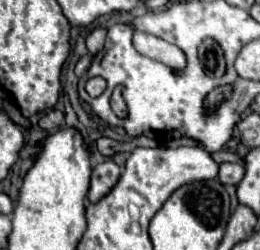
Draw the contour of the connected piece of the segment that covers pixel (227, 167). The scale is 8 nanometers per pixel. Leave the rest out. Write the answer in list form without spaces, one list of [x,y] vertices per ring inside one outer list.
[[[224,162],[220,164],[220,170],[218,170],[218,178],[220,182],[224,184],[238,184],[244,176],[244,168],[240,164],[232,164],[232,162]]]

